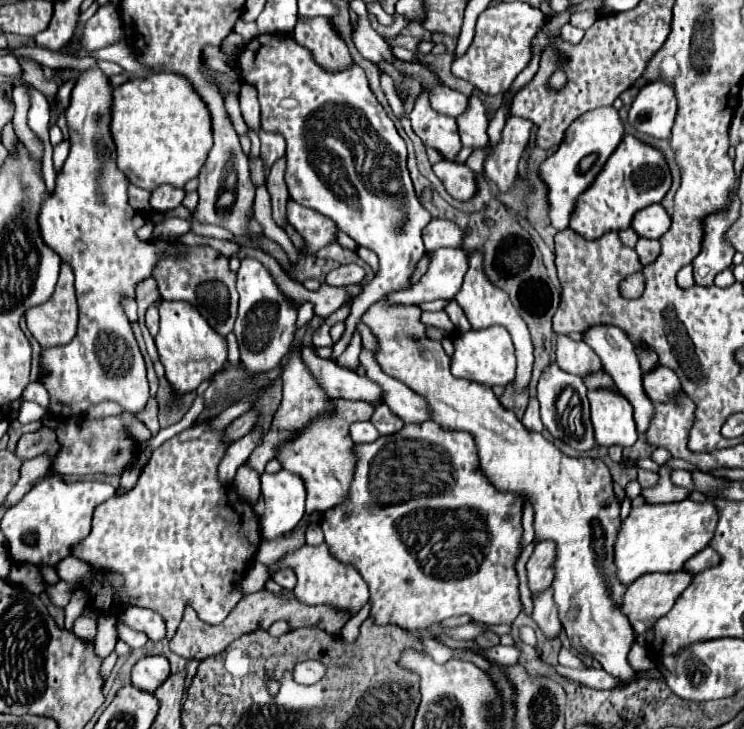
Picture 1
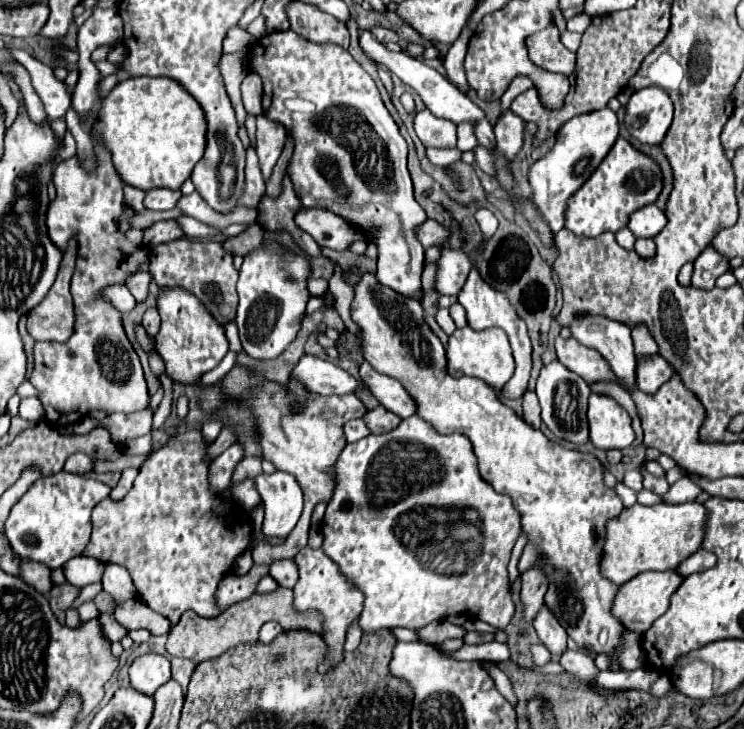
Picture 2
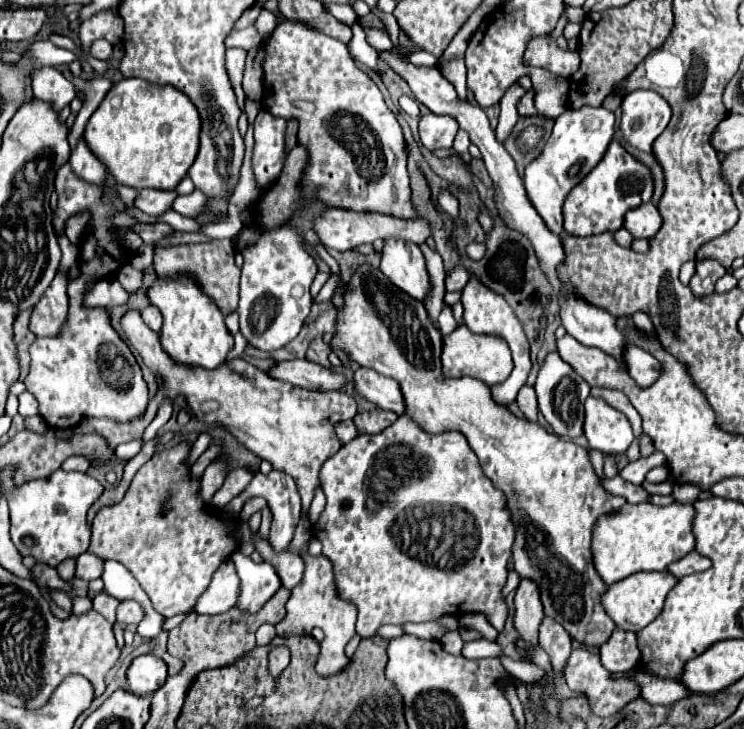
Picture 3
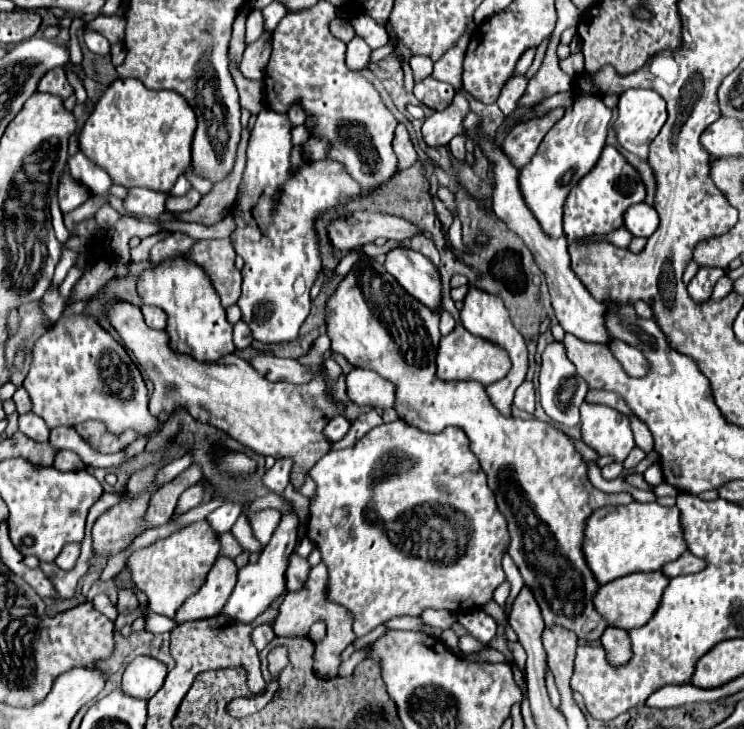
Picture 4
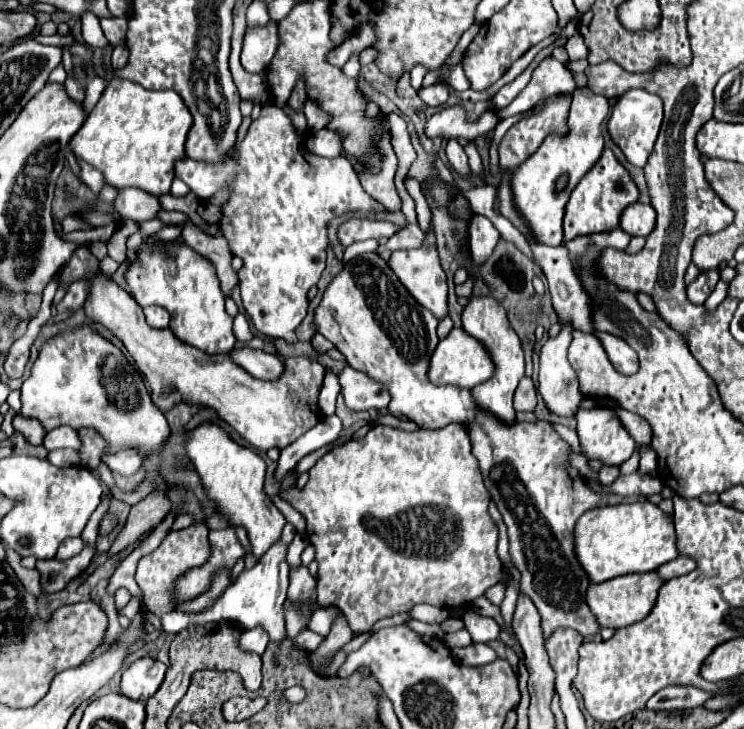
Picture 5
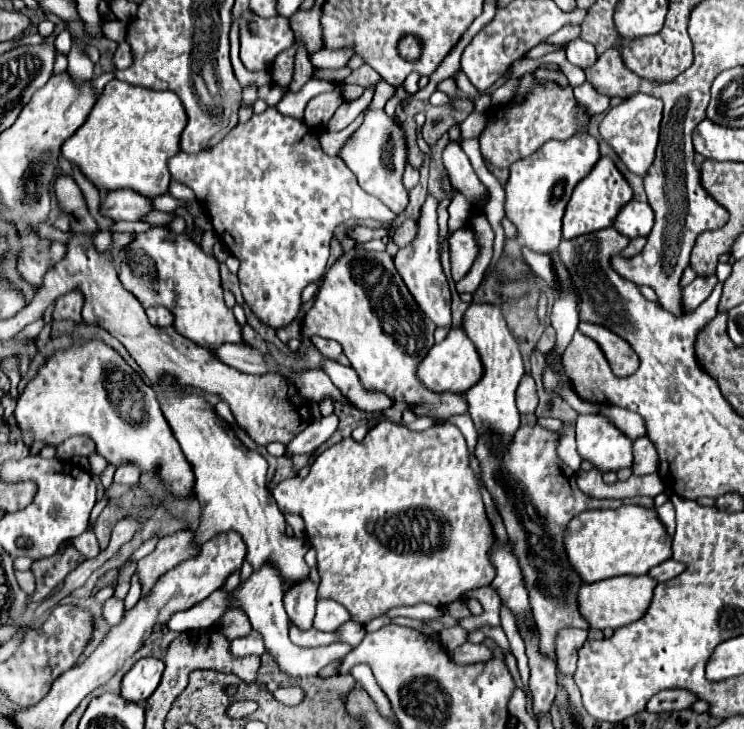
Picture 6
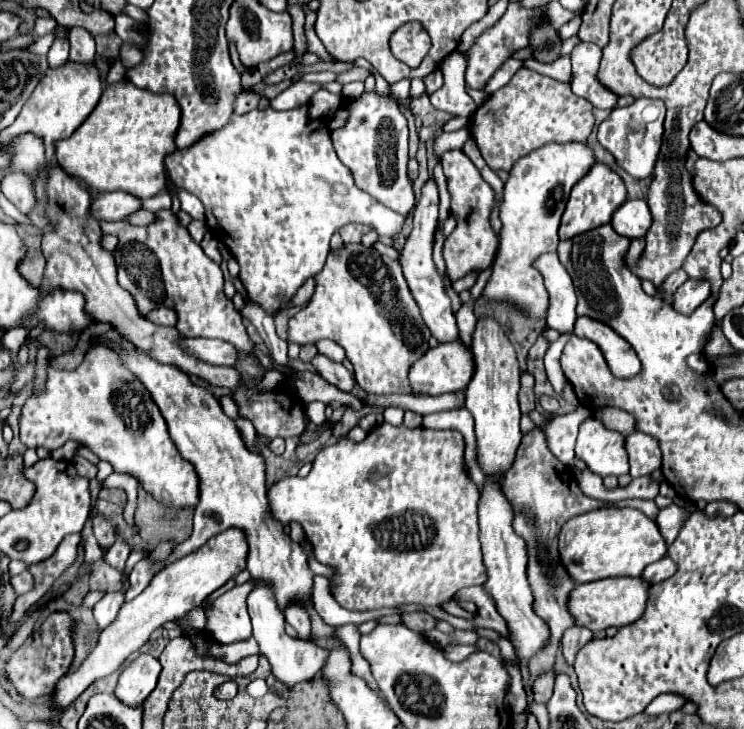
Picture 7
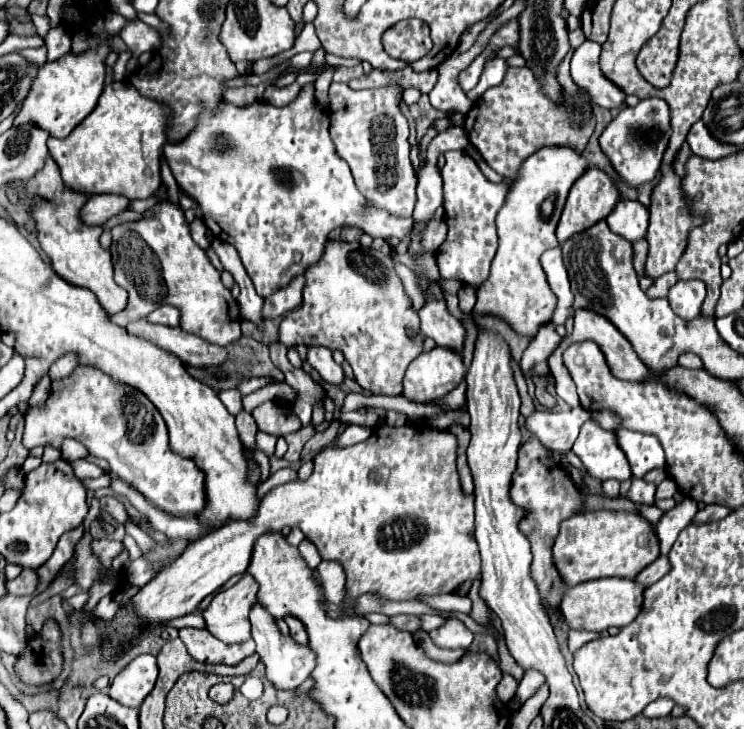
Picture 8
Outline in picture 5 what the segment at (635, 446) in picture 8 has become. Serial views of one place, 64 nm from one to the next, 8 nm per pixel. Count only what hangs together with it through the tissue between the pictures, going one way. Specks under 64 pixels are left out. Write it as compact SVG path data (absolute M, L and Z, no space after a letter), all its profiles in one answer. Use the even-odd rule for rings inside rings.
M642 446L640 448L640 462L638 471L648 474L658 469L658 458L656 452L650 446Z

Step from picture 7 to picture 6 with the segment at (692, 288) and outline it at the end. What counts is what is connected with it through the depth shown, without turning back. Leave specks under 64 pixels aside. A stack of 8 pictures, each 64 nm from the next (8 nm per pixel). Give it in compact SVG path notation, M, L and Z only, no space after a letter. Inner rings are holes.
M698 276L692 284L684 288L684 304L690 310L696 310L714 290L718 278L716 276Z

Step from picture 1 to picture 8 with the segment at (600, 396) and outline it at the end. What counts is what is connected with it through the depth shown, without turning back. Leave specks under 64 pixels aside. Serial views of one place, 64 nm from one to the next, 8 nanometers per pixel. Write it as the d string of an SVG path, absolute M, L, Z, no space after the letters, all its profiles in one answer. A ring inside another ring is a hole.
M594 420L582 424L572 452L582 460L586 472L602 482L608 478L632 478L630 464L616 444L616 434L600 428L600 424Z

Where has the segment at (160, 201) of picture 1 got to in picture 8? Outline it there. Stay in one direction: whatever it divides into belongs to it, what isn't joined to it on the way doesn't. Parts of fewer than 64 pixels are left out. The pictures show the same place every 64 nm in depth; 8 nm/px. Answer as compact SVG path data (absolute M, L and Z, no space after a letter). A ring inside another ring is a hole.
M112 194L90 196L80 216L86 224L104 224L112 216L128 210L128 206L130 206L130 200L126 196L112 196Z

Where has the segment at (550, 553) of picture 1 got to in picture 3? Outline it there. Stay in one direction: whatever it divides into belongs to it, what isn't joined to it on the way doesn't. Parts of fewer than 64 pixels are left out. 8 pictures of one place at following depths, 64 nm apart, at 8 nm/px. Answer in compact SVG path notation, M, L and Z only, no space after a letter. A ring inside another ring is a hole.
M520 580L516 598L516 614L514 614L514 626L520 632L520 636L528 644L538 644L538 626L544 618L542 604L540 604L540 588L536 588L534 580Z

